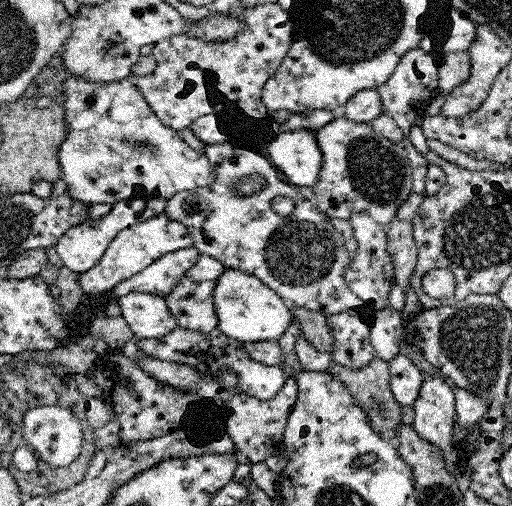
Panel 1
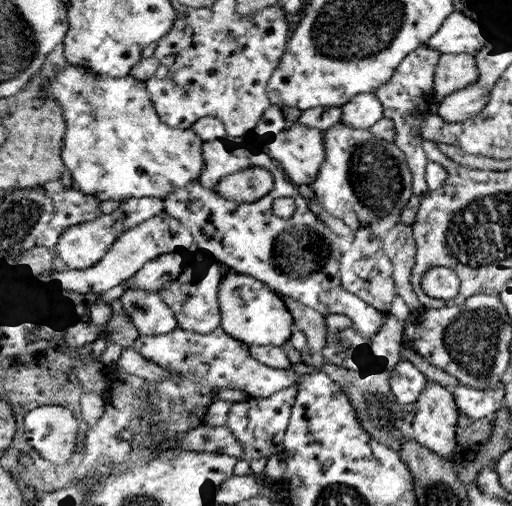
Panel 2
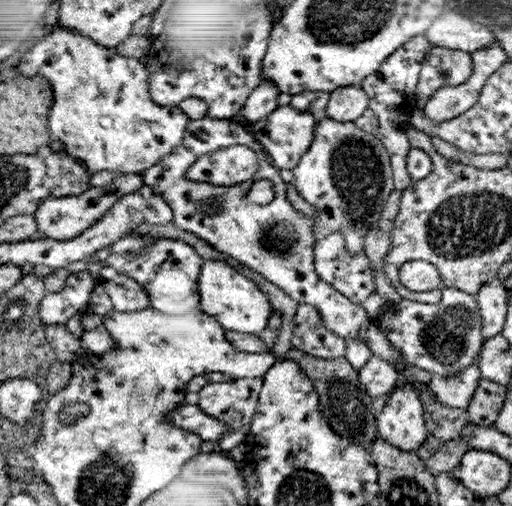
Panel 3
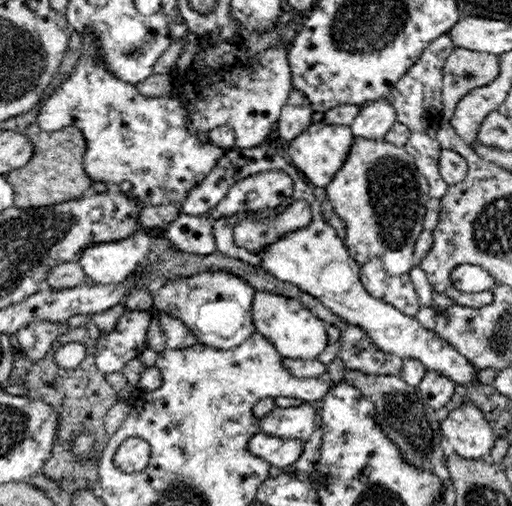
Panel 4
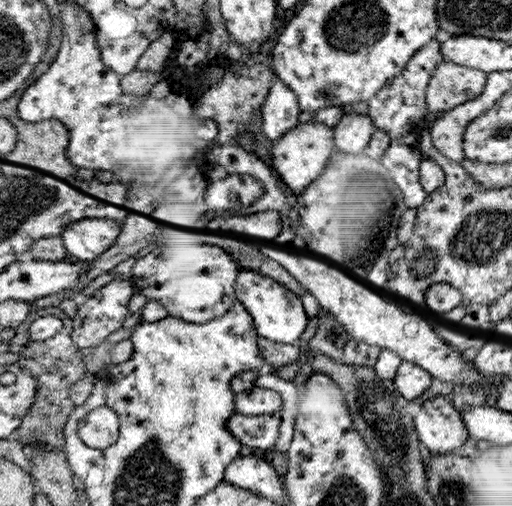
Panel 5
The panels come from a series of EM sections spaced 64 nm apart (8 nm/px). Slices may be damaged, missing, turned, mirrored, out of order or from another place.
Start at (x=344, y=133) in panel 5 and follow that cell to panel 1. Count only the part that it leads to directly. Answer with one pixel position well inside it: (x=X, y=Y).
(x=365, y=107)

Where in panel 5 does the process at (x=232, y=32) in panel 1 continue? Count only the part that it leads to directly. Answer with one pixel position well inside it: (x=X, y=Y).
(x=123, y=33)

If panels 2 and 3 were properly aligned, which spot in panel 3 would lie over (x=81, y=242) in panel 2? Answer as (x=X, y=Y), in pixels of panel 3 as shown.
(x=60, y=214)

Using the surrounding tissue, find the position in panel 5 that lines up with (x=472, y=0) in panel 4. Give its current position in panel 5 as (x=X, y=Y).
(x=459, y=14)

